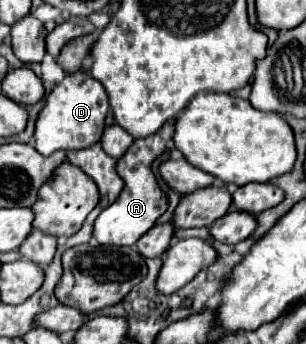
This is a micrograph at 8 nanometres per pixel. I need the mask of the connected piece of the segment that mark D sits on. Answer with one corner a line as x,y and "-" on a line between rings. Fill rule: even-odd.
78,71
78,73
70,73
62,83
58,83
46,97
46,103
36,119
36,127
34,127
34,147
38,153
42,155
52,155
54,151
70,151
70,149
80,149
80,147
90,147
94,143
98,143
102,139
104,133
104,119
108,113
108,97
104,95
104,87
100,87
100,83
96,83
96,79
88,77
86,73

